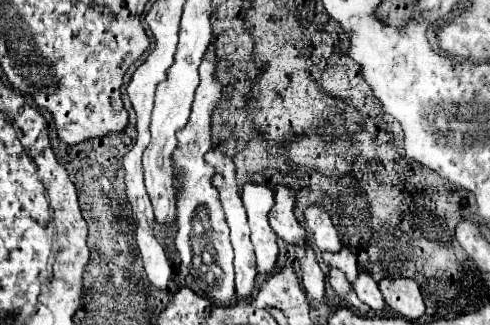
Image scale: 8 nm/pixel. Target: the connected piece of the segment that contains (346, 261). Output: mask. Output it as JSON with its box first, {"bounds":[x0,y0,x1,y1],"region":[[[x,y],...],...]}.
{"bounds":[323,246,357,284],"region":[[[343,246],[339,252],[323,252],[323,260],[325,260],[325,264],[329,264],[329,266],[335,266],[335,268],[339,268],[339,270],[343,270],[345,272],[345,276],[347,276],[347,280],[353,284],[355,280],[353,278],[357,278],[357,258],[355,258],[355,254],[347,248],[347,246]]]}

